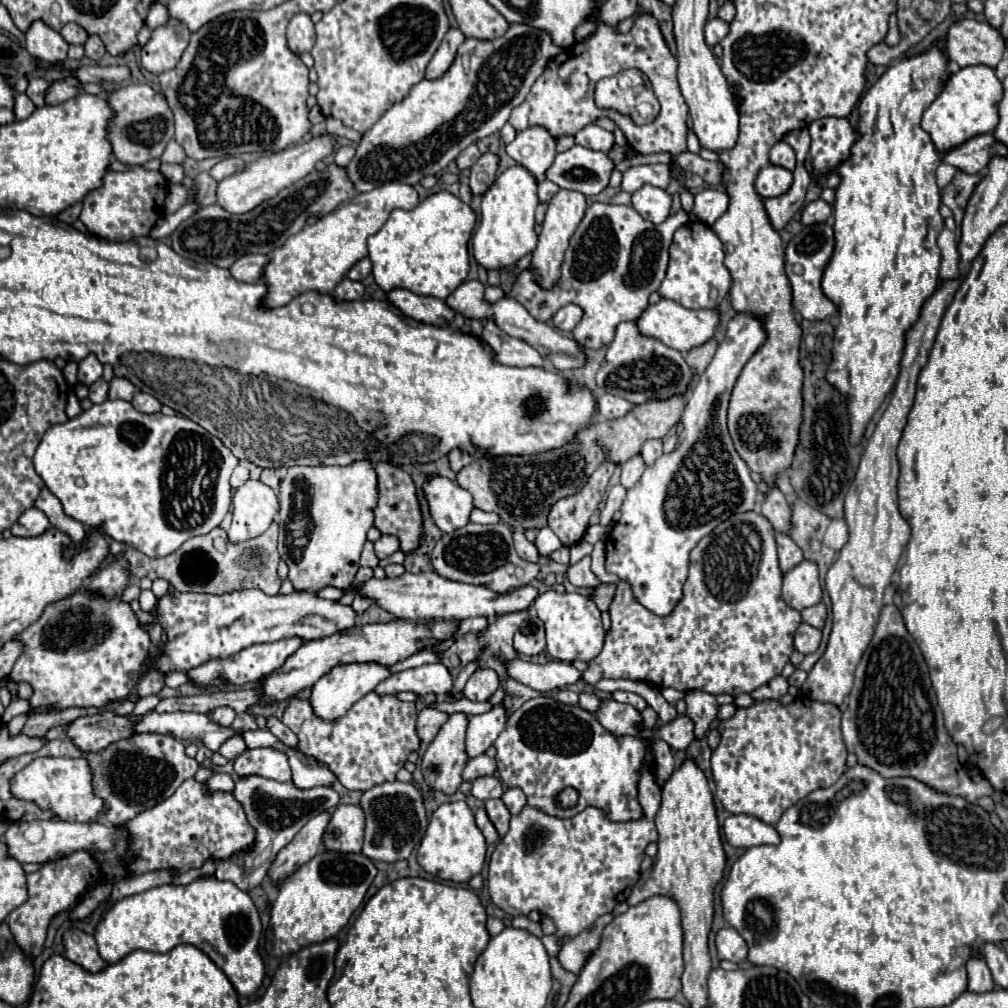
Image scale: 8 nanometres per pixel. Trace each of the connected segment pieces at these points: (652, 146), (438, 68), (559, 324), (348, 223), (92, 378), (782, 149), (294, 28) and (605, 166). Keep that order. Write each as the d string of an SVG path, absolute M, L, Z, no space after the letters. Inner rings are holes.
M640 12L630 32L624 32L624 34L618 30L618 26L598 22L598 28L594 34L566 48L562 54L552 58L552 62L548 62L548 66L532 86L526 100L512 110L508 122L514 126L516 132L524 132L532 126L544 126L558 140L560 136L574 136L586 124L592 124L598 118L606 116L618 128L622 128L628 144L638 154L670 152L672 156L678 156L686 152L688 106L684 102L684 96L680 94L676 70L678 70L676 56L670 52L662 36L662 30L658 26L658 20L650 12ZM628 68L638 68L648 76L654 88L654 94L660 102L662 110L656 116L656 120L652 120L650 124L636 126L634 122L630 122L628 116L620 116L612 110L602 110L594 104L596 82L608 76L616 76Z
M450 28L448 34L444 36L440 48L436 50L434 58L430 60L424 78L440 78L440 74L444 74L444 70L448 70L448 66L452 66L460 42L464 42L464 34L458 28Z
M566 304L566 306L562 306L562 308L554 314L552 322L554 322L554 326L556 326L558 330L572 332L574 326L580 322L580 318L582 318L582 308L576 306L576 304Z
M386 182L372 192L358 194L356 198L340 204L336 210L318 218L314 224L304 226L304 230L290 236L282 248L272 252L264 272L264 282L268 284L268 296L264 304L270 308L284 306L298 294L310 290L332 294L348 270L360 258L368 256L366 238L384 226L390 212L396 208L412 210L418 206L418 202L418 192L412 186L402 182Z
M90 354L88 358L84 358L78 364L78 382L80 384L92 386L100 376L102 376L102 364L98 362L98 358L94 354Z
M778 142L772 146L770 150L770 164L774 166L782 166L786 170L794 170L796 168L796 156L794 156L794 150L786 144L786 142Z
M296 14L288 24L288 46L296 54L310 52L314 44L314 22L308 14Z
M574 144L568 152L556 154L546 178L560 188L596 196L608 188L614 166L616 162L606 152L594 152Z

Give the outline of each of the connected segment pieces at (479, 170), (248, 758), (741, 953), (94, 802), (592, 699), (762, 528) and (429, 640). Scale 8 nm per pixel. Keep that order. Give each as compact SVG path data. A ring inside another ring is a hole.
M484 154L470 170L470 190L474 196L482 196L494 182L498 168L498 156L496 154Z
M248 748L244 750L236 762L234 770L238 776L264 776L278 782L290 782L290 766L288 756L276 748Z
M726 926L716 934L716 948L720 960L730 960L740 964L748 956L748 944L744 942L744 938L740 938L738 930L732 930L732 926Z
M34 758L24 770L16 772L10 782L14 798L36 802L42 810L54 812L66 822L98 822L108 806L94 794L92 768L86 758Z
M584 692L584 694L580 694L580 706L584 710L588 710L588 712L596 712L602 706L602 700L598 696L594 696L594 694Z
M756 512L734 514L732 518L716 526L710 536L704 536L690 552L690 574L684 584L684 598L678 602L670 616L660 618L652 614L636 602L626 582L618 584L608 610L612 628L606 634L602 652L588 664L588 670L582 676L588 684L594 684L602 678L626 678L682 692L704 690L714 696L738 696L742 692L750 694L752 690L768 684L774 676L778 676L790 654L794 652L792 640L802 618L800 612L786 606L780 590L782 570L778 566L772 524Z
M402 618L388 622L388 624L358 624L350 630L344 632L336 632L332 636L320 638L320 640L312 640L312 642L304 642L286 662L284 666L280 666L280 670L268 674L266 678L260 680L258 688L264 690L264 698L260 698L262 706L270 706L270 704L278 704L282 700L288 700L292 696L296 696L298 692L312 688L324 674L328 674L332 668L336 666L344 666L344 664L364 664L364 662L376 662L376 664L394 664L400 662L416 652L420 652L426 646L438 644L440 640L448 638L452 632L456 630L454 622L420 622L420 624L410 624Z

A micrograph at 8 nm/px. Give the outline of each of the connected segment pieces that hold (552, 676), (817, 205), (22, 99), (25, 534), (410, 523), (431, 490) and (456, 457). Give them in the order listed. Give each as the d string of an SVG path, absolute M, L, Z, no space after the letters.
M516 658L516 660L508 662L508 674L514 680L518 680L534 690L540 690L540 692L564 688L564 686L570 686L580 680L580 672L572 664L558 662L558 660L542 666L542 664L530 664L522 658Z
M818 198L818 200L810 202L810 204L802 210L802 218L800 218L800 222L802 222L804 226L818 224L818 222L824 222L830 214L832 214L832 208L830 208L824 200Z
M16 94L14 100L16 100L16 104L14 104L14 114L16 114L18 120L28 118L28 116L36 110L36 106L32 104L32 100L30 100L26 94Z
M30 508L26 510L18 522L10 528L14 536L22 536L22 538L32 538L32 536L40 536L46 532L46 528L50 528L50 522L46 520L46 514L38 508Z
M376 464L376 478L378 478L378 506L374 510L374 526L380 530L380 534L394 534L400 540L400 550L404 554L412 554L420 548L422 536L424 536L424 522L422 522L422 510L418 502L416 484L410 474L406 474L400 466L392 464Z
M434 476L424 486L424 492L430 502L430 514L442 532L450 534L452 530L464 528L470 522L470 512L474 508L472 494L456 482Z
M452 450L450 454L448 454L448 458L450 458L450 468L454 470L454 472L460 472L464 466L468 466L470 462L472 462L472 458L470 458L470 454L466 454L466 452L462 452L462 450Z

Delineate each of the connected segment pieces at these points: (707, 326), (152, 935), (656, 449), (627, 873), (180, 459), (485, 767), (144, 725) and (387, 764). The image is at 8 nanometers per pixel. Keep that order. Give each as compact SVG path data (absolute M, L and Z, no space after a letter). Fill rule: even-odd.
M664 298L658 304L648 306L642 312L642 316L638 318L638 328L644 336L654 336L654 338L662 340L666 346L680 350L682 354L712 340L718 324L720 324L720 312L716 308L712 308L712 310L688 310L688 308L680 306L678 302L664 300Z
M212 876L188 886L166 884L122 898L96 926L98 950L106 964L118 964L134 950L170 952L178 944L192 944L222 968L240 996L254 994L264 978L264 962L258 954L260 934L260 916L248 892Z
M648 440L642 446L642 458L646 462L646 466L652 466L652 462L656 462L656 458L662 456L662 440Z
M650 752L646 754L646 768L644 768L642 778L640 778L640 782L638 782L638 800L644 802L644 816L642 816L640 820L632 820L632 822L610 822L610 820L604 816L604 812L598 810L598 808L586 808L584 812L576 814L576 816L570 818L570 820L560 820L560 818L546 816L544 812L538 812L538 810L532 808L532 806L524 806L524 810L522 810L518 816L512 816L508 834L496 844L496 850L494 850L492 858L490 858L490 864L488 864L488 890L490 890L492 902L494 902L498 908L502 908L506 914L512 914L512 916L528 916L532 910L538 910L540 914L550 916L550 918L554 920L556 928L558 928L556 936L564 936L564 934L576 936L576 934L580 934L582 930L590 928L590 926L596 922L598 916L612 912L612 908L614 908L618 902L624 902L624 900L630 896L630 890L632 890L632 886L636 884L636 880L638 880L638 876L640 876L640 862L642 862L642 858L644 858L644 850L646 850L646 846L648 846L650 842L656 842L656 840L658 840L658 832L656 832L656 826L654 826L654 816L656 816L658 808L660 808L660 786L656 784L656 778L654 778L654 774L652 774Z
M106 400L102 404L94 404L90 410L84 410L80 416L76 416L64 424L56 424L56 426L48 428L42 442L36 448L36 454L34 454L34 468L36 468L38 476L44 480L46 488L62 502L62 508L70 518L76 518L88 530L98 530L100 534L104 534L116 542L124 542L126 546L132 546L150 558L164 558L164 556L172 554L174 550L178 550L188 538L208 534L222 522L222 518L226 516L226 512L230 508L230 500L232 500L230 474L236 466L238 466L238 458L216 436L208 434L202 426L196 426L196 422L192 422L184 416L164 416L160 412L142 414L130 402L124 402L124 400Z
M486 754L478 756L478 758L472 758L464 772L462 772L462 778L464 780L476 780L476 778L482 778L482 776L492 776L496 772L496 762L492 758L488 758Z
M148 712L142 722L136 726L136 732L156 732L156 734L174 734L180 740L202 740L212 752L219 750L220 744L234 736L232 728L214 724L206 714L194 712L172 712L156 714Z
M374 692L366 694L364 698L360 698L346 716L338 718L336 722L322 722L320 718L314 716L308 700L298 700L292 698L288 708L284 710L284 718L282 722L298 736L300 744L298 750L324 762L332 774L336 774L338 782L346 788L346 790L370 790L376 784L388 782L388 780L396 780L396 772L400 768L404 768L410 752L418 752L420 750L420 738L416 734L416 706L412 702L402 702L396 696L378 696Z

